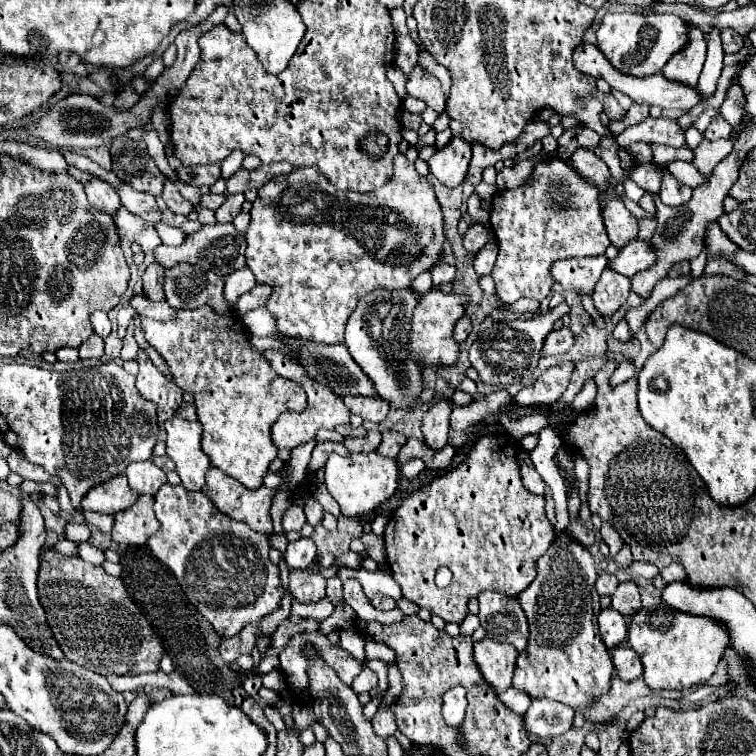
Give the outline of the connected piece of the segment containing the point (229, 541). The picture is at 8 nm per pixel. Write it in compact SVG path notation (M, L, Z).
M165 483L155 495L155 515L161 521L161 531L149 537L151 553L163 561L183 587L187 599L199 609L199 613L211 621L221 637L233 637L247 623L257 623L263 615L275 611L285 591L279 579L279 567L269 561L269 539L263 533L249 529L249 525L225 517L213 507L213 503L199 491L189 493L183 485Z

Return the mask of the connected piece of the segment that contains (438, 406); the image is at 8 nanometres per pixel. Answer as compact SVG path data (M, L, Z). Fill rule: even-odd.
M447 399L433 403L423 417L423 437L425 445L433 451L441 451L449 443L449 411L451 403Z

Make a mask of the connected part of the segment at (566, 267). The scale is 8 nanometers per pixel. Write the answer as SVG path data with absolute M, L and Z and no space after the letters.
M601 255L601 257L557 261L551 271L555 281L561 283L567 291L575 291L575 293L585 291L587 295L591 295L605 265L607 265L607 257Z

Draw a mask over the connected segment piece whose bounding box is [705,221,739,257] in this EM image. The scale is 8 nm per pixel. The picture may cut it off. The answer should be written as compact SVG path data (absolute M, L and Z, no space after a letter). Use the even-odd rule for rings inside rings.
M717 221L709 223L709 229L705 233L705 249L711 257L725 253L725 255L733 255L739 247L733 245L733 241L729 241L729 237L721 231L721 227L717 225Z

